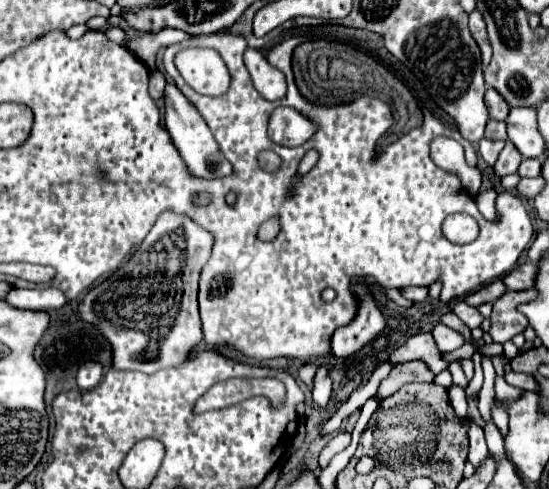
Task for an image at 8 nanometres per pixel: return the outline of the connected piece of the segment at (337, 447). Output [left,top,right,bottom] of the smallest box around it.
[319,433,351,469]

